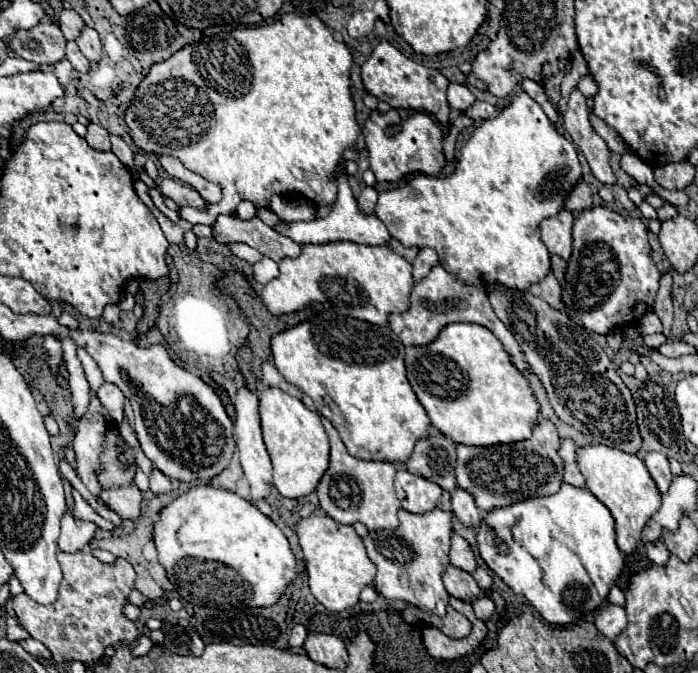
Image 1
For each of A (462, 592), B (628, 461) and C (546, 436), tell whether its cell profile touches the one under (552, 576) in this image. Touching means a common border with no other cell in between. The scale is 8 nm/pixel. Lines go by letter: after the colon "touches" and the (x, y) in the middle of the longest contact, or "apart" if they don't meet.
A: apart
B: touches (611, 517)
C: touches (523, 499)

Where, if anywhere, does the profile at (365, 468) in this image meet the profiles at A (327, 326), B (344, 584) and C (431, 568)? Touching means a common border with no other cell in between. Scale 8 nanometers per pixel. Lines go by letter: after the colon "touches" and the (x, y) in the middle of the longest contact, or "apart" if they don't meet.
A: touches (353, 455)
B: touches (335, 520)
C: touches (389, 528)

